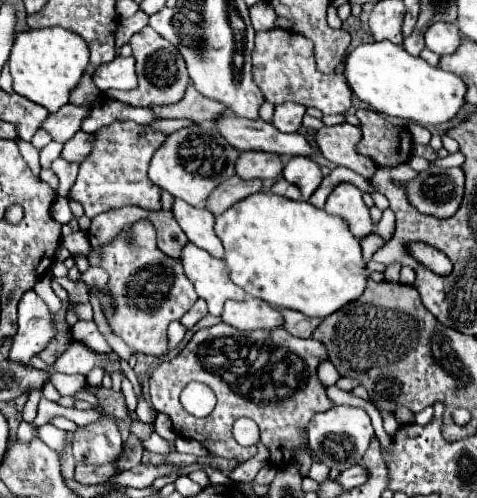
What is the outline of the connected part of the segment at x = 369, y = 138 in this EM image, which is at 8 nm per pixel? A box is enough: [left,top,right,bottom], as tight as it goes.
[357,110,413,168]

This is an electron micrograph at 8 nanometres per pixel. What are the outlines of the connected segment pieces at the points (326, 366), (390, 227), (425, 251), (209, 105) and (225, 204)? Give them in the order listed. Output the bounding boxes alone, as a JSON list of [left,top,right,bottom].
[[319,360,341,386],[380,210,395,242],[409,244,453,276],[153,82,227,124],[207,176,263,214]]

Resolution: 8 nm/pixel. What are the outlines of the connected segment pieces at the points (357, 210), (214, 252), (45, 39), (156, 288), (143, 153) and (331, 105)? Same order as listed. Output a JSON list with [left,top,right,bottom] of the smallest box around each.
[[325,182,373,238],[173,200,223,258],[9,28,89,112],[89,220,197,356],[69,120,167,218],[253,28,351,114]]

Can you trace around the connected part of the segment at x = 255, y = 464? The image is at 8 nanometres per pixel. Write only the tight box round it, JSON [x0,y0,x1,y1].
[231,446,269,482]

